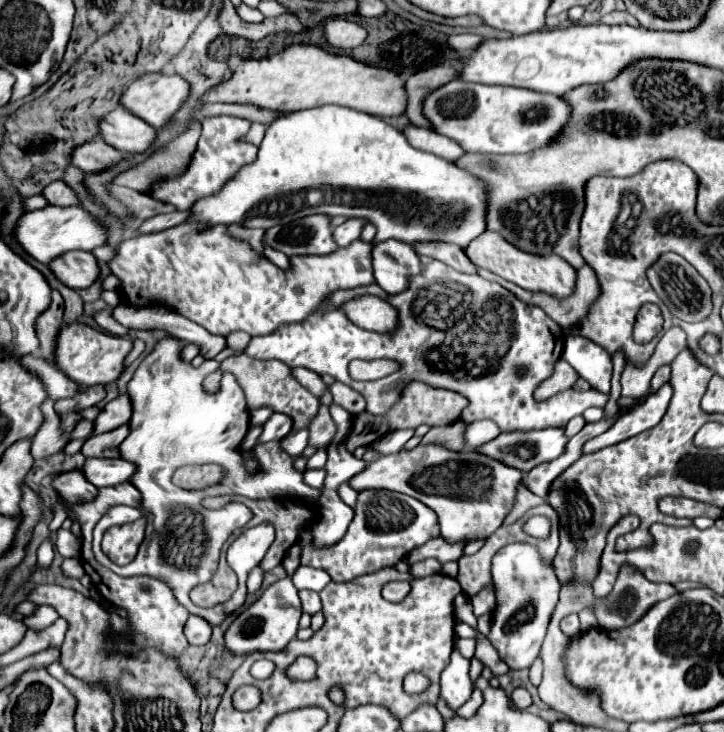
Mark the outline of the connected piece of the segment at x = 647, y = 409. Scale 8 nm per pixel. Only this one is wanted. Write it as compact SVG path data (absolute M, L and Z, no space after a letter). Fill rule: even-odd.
M667 382L655 394L651 394L644 403L623 412L605 434L597 436L595 440L589 440L585 444L583 452L589 454L589 452L595 452L595 450L619 444L619 442L623 442L631 436L637 436L637 434L653 428L663 418L671 396L673 396L673 388Z

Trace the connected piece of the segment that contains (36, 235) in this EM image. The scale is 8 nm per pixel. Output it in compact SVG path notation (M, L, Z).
M45 206L37 210L25 210L13 226L13 240L21 250L37 262L47 262L51 256L59 256L69 250L93 250L105 244L105 228L89 212L79 206Z

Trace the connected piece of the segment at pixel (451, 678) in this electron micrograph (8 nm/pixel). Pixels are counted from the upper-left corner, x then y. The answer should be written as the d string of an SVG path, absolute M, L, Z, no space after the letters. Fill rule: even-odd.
M453 650L451 664L441 674L441 698L451 710L457 710L471 698L471 692L473 684L469 680L469 660L461 658L461 654Z

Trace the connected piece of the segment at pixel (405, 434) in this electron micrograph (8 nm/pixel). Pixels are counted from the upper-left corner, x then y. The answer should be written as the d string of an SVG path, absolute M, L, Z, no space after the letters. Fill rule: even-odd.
M406 429L391 432L376 440L372 447L382 455L399 452L406 442L414 435L415 430Z

